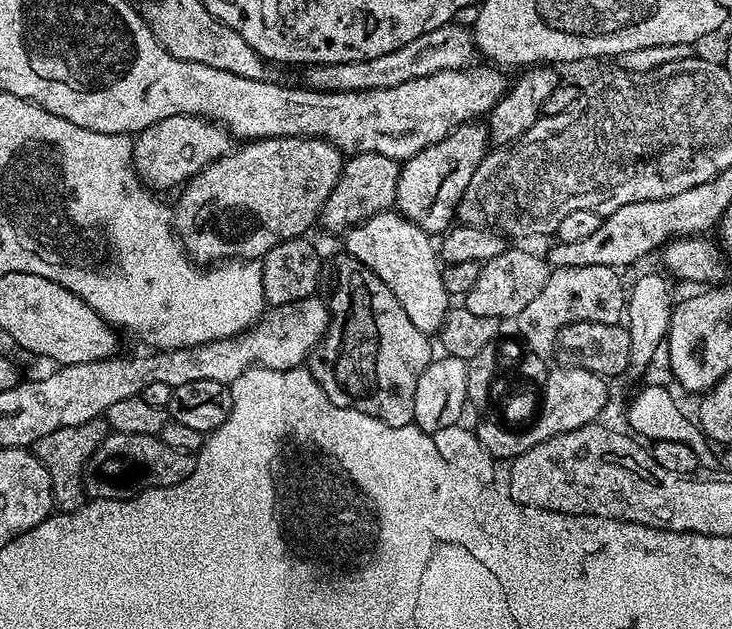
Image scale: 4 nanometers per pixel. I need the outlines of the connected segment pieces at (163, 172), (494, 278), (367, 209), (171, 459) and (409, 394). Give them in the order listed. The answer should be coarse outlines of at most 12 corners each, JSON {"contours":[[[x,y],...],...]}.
{"contours":[[[201,116],[162,118],[134,140],[149,189],[183,186],[233,137]],[[509,247],[481,263],[463,307],[511,321],[546,286],[547,259]],[[344,161],[319,227],[343,234],[396,203],[401,161]],[[109,431],[84,467],[88,500],[129,500],[187,478],[159,436]],[[340,254],[306,367],[339,408],[413,423],[434,359],[386,282]]]}

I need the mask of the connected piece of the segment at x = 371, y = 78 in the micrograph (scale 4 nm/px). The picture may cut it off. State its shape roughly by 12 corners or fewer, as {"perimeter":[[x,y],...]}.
{"perimeter":[[453,22],[378,58],[305,67],[315,92],[382,90],[469,67]]}

